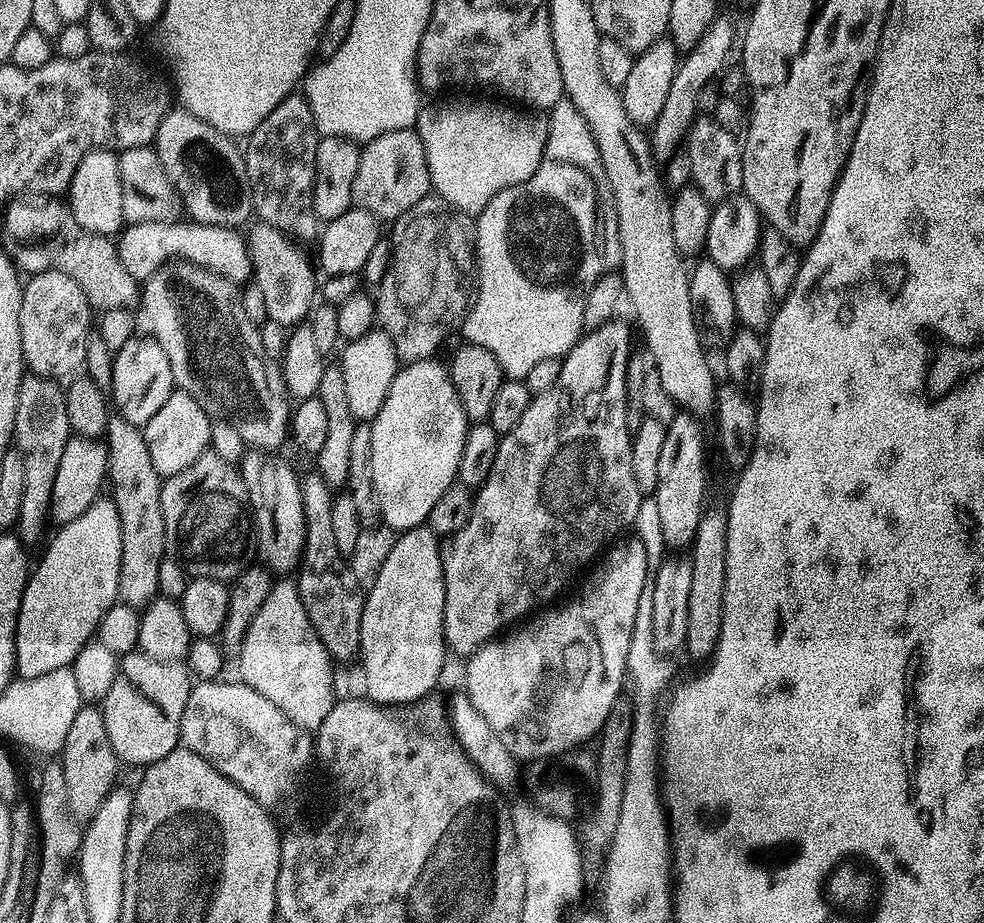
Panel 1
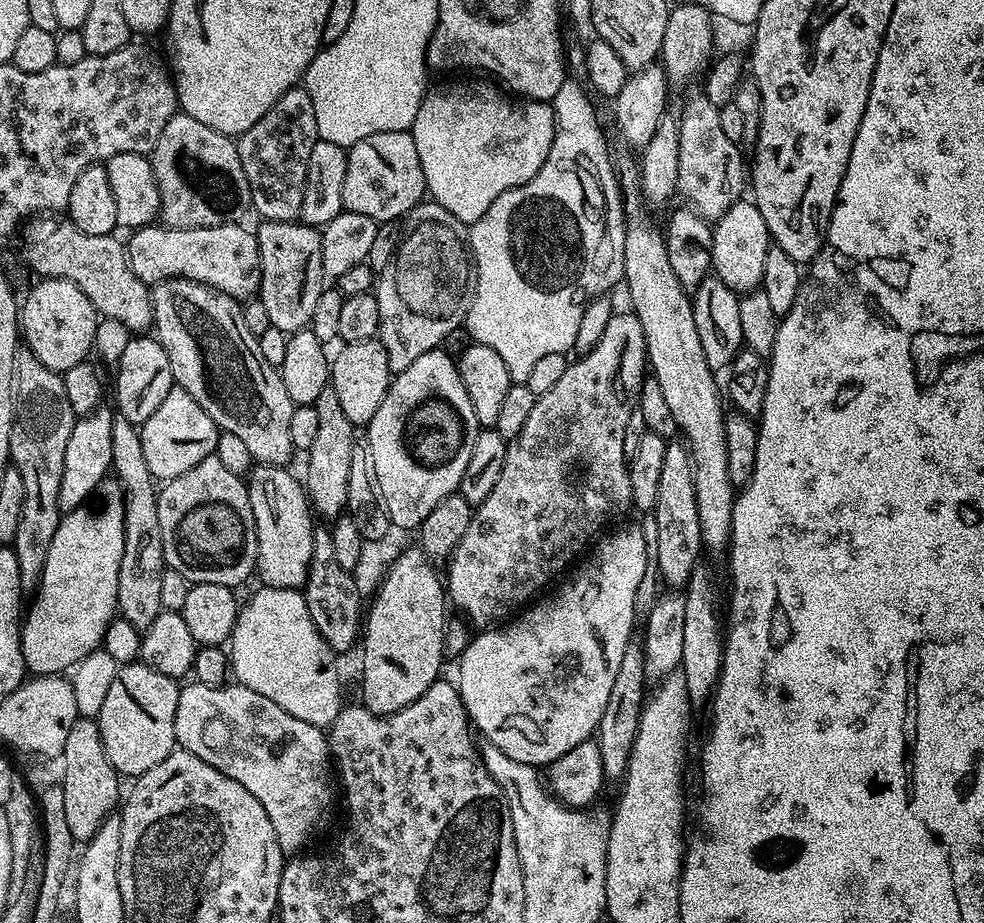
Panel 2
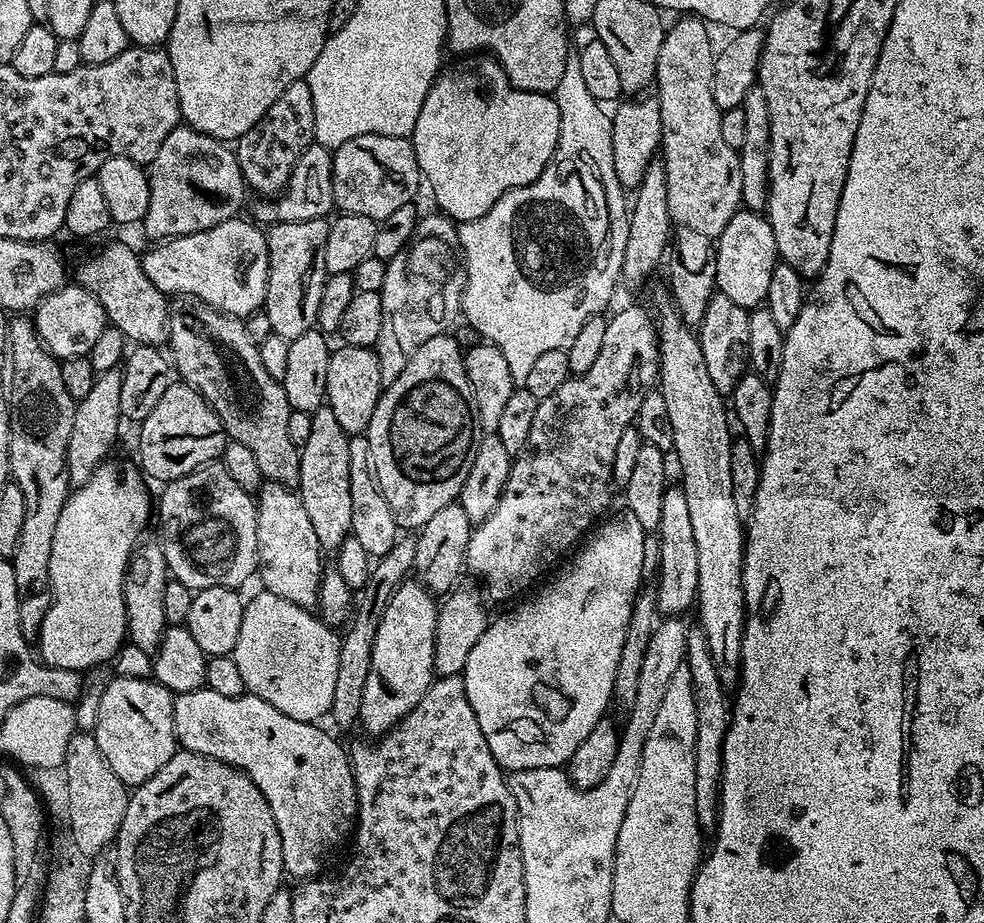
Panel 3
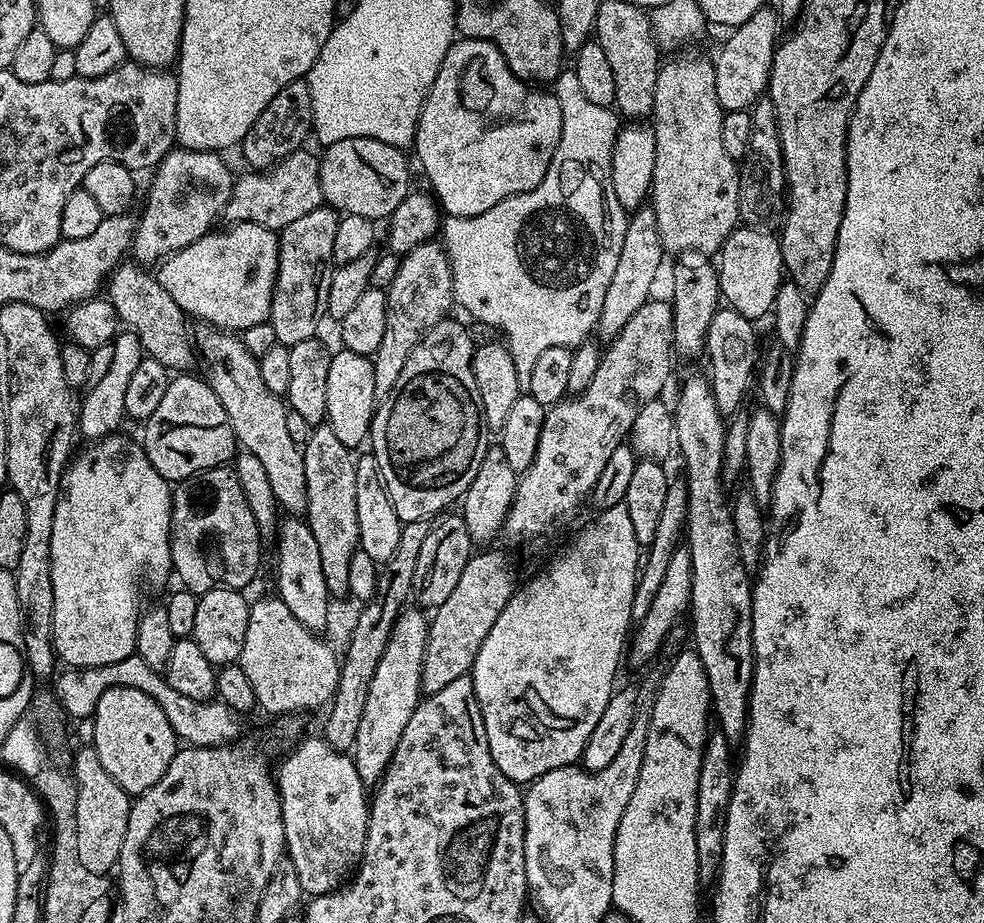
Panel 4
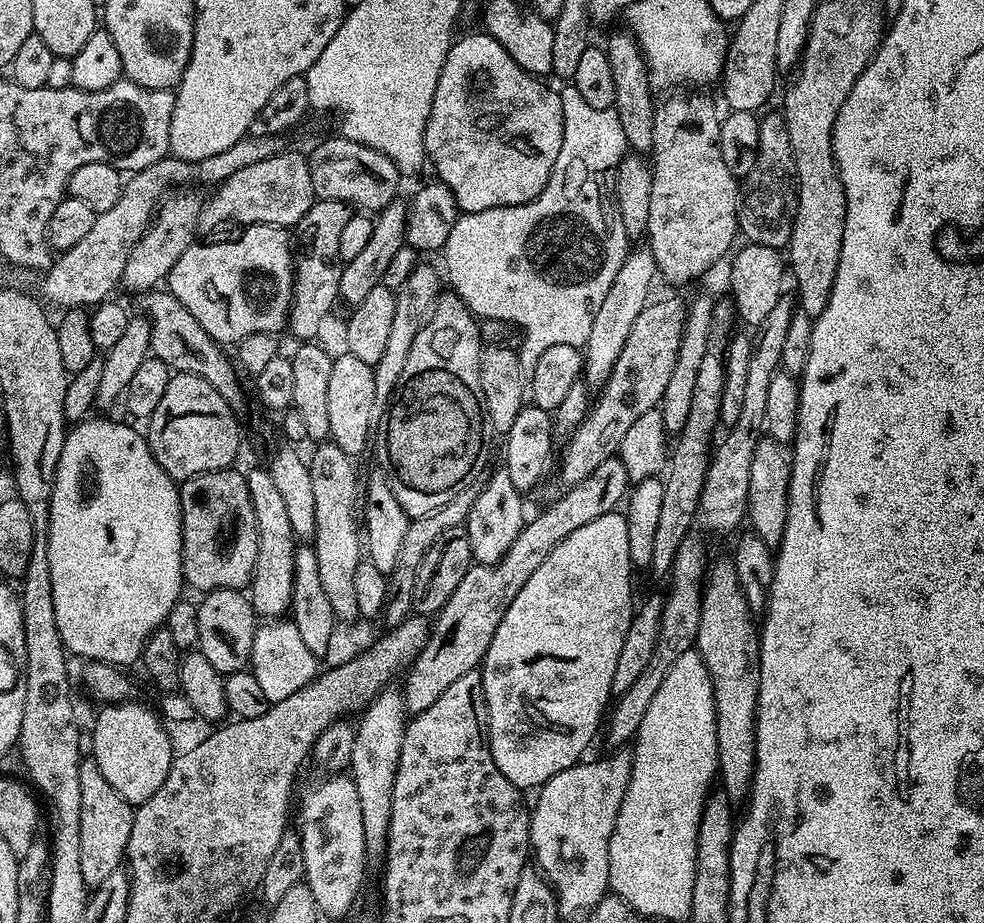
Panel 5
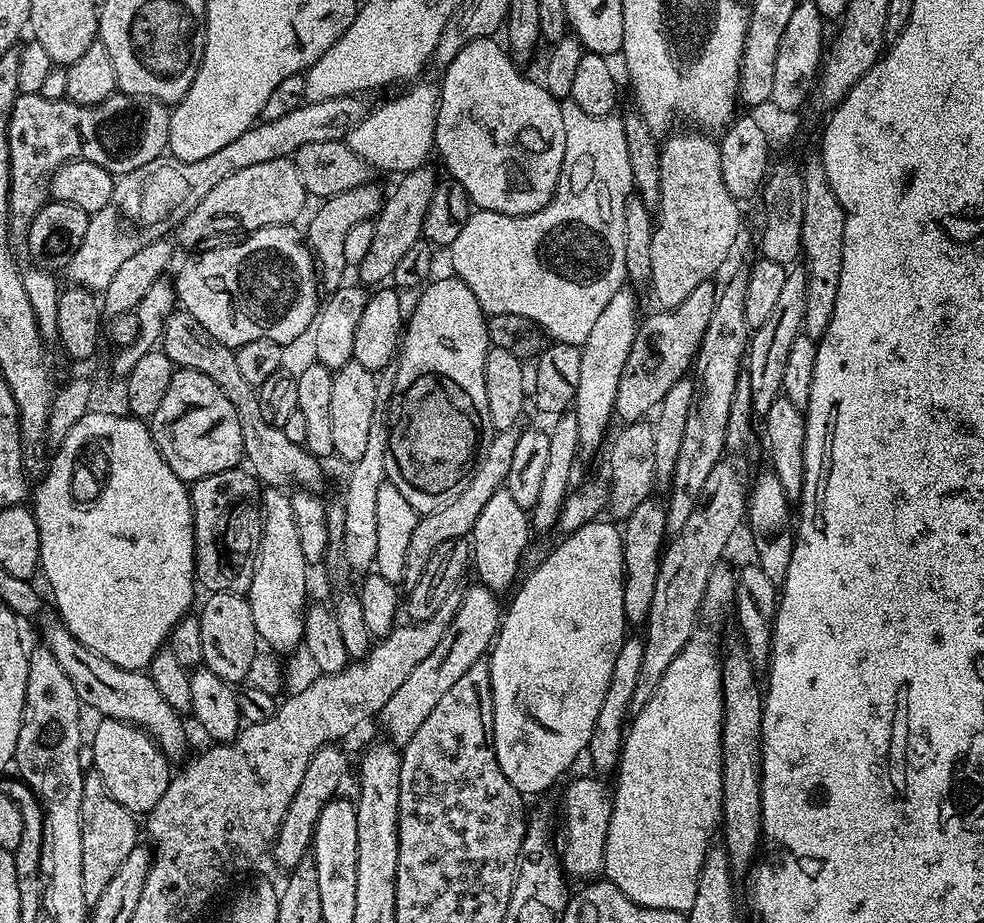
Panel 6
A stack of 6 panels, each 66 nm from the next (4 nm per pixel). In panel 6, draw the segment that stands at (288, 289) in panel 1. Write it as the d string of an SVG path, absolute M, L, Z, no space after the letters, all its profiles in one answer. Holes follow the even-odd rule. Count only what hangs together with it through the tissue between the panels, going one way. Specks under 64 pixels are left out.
M369 182L349 192L327 197L321 203L324 205L309 218L308 232L306 228L306 243L311 248L316 262L319 283L325 289L341 287L342 281L345 279L345 277L343 278L344 271L349 267L345 253L347 232L354 226L358 226L358 222L372 220L380 211L385 199L385 189L380 189L375 182Z

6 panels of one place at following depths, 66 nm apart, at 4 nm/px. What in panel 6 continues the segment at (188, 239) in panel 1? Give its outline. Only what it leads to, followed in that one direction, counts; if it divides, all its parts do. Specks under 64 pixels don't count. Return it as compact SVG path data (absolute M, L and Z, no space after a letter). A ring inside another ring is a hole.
M286 224L259 228L243 238L237 244L205 247L200 250L205 252L192 254L197 256L190 257L174 276L179 307L233 350L258 338L291 345L291 340L313 327L322 303L312 250L301 229Z

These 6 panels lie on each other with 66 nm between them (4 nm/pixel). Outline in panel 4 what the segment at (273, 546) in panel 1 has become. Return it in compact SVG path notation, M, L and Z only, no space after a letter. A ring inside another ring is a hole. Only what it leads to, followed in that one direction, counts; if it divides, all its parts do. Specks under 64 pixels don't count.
M284 518L279 521L274 533L276 540L276 590L275 595L286 604L287 609L312 633L323 633L328 624L328 603L330 597L326 590L326 577L322 575L322 557L318 554L318 545L314 534L310 534L310 526L304 518Z

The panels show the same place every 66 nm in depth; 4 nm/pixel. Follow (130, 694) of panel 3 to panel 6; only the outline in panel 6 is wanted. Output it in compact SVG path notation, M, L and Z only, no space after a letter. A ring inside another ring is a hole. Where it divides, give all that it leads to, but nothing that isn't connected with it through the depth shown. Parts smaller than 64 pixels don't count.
M101 719L99 723L90 737L94 748L92 768L102 778L102 782L106 782L106 790L114 798L114 802L122 802L122 806L126 806L126 810L134 814L151 812L158 798L166 794L170 779L169 757L161 752L147 732L135 728L133 724L105 719Z

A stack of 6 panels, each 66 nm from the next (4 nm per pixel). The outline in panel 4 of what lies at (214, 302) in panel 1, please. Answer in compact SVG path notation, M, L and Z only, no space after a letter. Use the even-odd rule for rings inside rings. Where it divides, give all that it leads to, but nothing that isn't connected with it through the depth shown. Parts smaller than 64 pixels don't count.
M200 326L197 332L195 329L194 347L199 363L204 363L203 375L208 385L214 390L214 394L218 394L218 402L222 402L222 410L226 410L226 418L230 418L237 445L262 461L277 505L283 511L285 508L288 511L285 513L293 517L303 517L308 511L304 453L301 445L290 438L286 427L289 409L285 401L274 395L266 387L266 382L262 382L259 359L252 356L250 350L246 350L239 335L225 332L223 328Z

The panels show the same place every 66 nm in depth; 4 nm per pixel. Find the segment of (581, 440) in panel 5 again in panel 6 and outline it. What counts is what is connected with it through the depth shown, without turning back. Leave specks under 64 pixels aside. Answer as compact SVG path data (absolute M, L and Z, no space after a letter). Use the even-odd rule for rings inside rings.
M712 282L700 284L690 298L682 302L682 306L655 310L645 320L643 317L639 321L633 348L618 382L615 415L621 416L621 421L631 422L647 417L647 412L651 413L660 405L662 398L666 398L666 390L689 375L706 334L706 326L710 326L710 316L714 314L718 295L717 285L714 285Z

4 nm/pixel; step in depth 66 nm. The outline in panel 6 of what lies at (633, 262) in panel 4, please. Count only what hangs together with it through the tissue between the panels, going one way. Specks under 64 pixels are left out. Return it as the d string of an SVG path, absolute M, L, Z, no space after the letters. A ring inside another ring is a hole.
M625 286L610 298L601 316L597 317L586 342L580 345L581 365L578 368L578 390L572 411L578 419L578 436L583 449L598 447L606 428L615 413L618 382L626 366L626 358L633 348L638 327L636 316L636 298L631 287Z

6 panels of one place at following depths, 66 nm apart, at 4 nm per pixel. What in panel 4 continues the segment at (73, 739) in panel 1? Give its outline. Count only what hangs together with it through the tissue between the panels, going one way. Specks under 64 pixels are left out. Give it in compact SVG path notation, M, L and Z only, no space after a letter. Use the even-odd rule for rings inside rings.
M77 747L72 760L70 777L76 786L76 828L78 859L82 866L94 875L104 876L120 862L122 838L126 838L126 822L130 822L132 800L128 792L106 774L102 762L98 762L95 748Z

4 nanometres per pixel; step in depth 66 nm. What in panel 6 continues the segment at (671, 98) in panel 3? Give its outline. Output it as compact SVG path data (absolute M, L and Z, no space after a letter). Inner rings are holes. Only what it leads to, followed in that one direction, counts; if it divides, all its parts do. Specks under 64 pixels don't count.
M692 130L696 132L676 132L673 131L668 141L660 144L660 197L658 198L658 206L654 209L654 227L652 230L652 241L650 242L650 274L652 279L650 287L656 295L656 300L661 309L677 308L682 306L682 302L686 302L686 298L690 298L690 294L698 285L713 279L712 275L723 266L728 260L728 255L732 252L732 247L736 244L736 235L740 232L740 208L741 205L730 194L730 190L726 190L726 185L722 180L722 167L719 161L720 146L715 139L713 141L711 135L705 134L700 130Z

